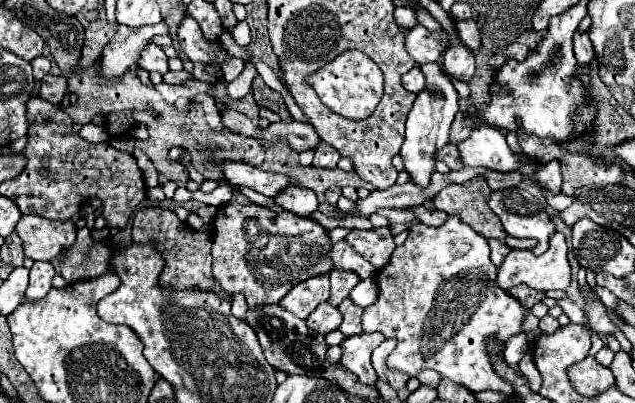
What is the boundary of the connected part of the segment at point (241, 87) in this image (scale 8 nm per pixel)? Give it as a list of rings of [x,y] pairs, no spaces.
[[[246,63],[246,65],[244,65],[244,71],[242,71],[232,83],[226,85],[228,97],[230,97],[230,99],[240,99],[240,97],[248,95],[248,91],[250,91],[252,81],[254,81],[256,75],[258,75],[258,73],[256,73],[254,65],[252,65],[252,63]]]

